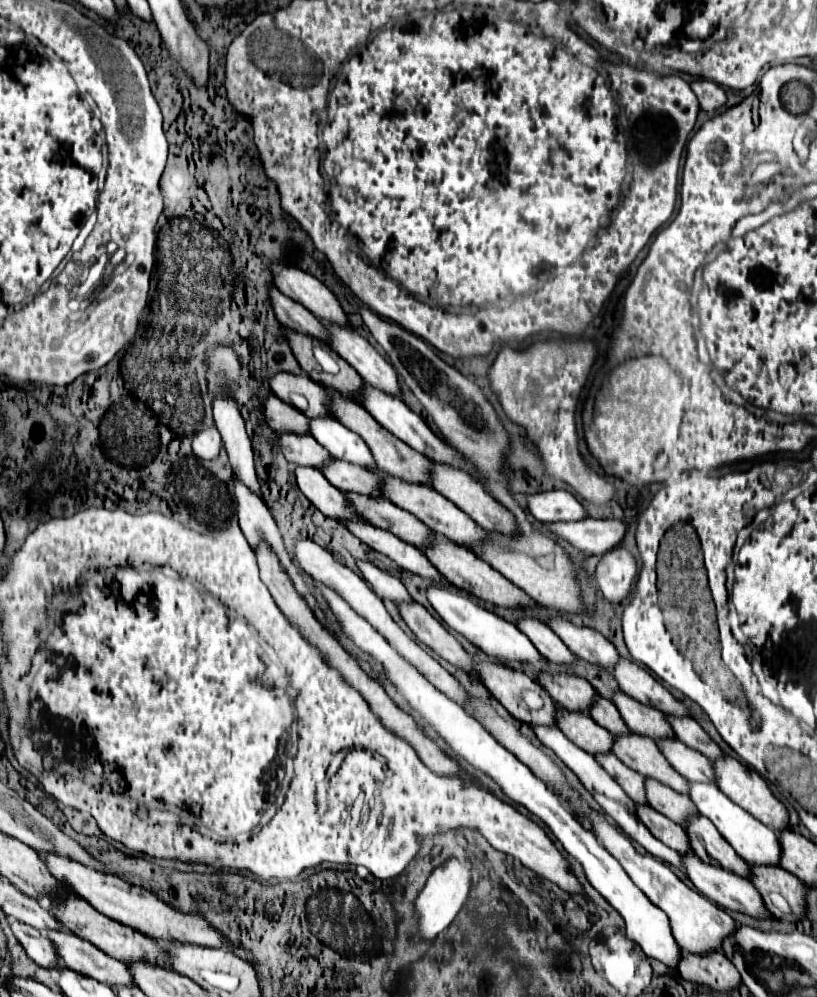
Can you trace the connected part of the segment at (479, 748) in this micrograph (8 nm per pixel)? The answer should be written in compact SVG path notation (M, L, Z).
M313 580L313 584L319 590L319 594L323 596L323 600L327 602L327 606L331 608L331 614L333 614L337 626L341 628L341 632L361 652L369 654L375 662L379 662L383 666L385 680L401 694L403 702L409 706L411 714L417 714L427 724L431 724L433 730L437 732L437 736L449 746L449 750L459 760L465 760L469 766L473 766L475 770L489 776L503 790L503 794L507 798L511 798L515 804L525 806L533 816L537 816L553 832L553 836L559 840L559 844L569 854L569 858L573 858L575 862L581 864L589 884L623 916L623 920L627 924L627 936L633 942L637 942L647 956L657 958L675 970L677 960L679 960L677 958L679 946L671 936L667 916L657 906L653 906L647 900L647 896L631 882L631 878L621 868L621 864L601 846L601 842L593 836L593 832L583 828L573 818L573 814L565 808L565 804L557 796L553 796L553 792L541 780L537 780L523 762L519 762L511 752L507 752L473 716L469 716L457 702L449 700L443 692L437 692L437 688L433 688L433 684L429 684L429 680L425 680L425 676L421 676L421 672L417 672L417 668L413 668L413 664L409 664L409 660L401 658L399 652L395 652L395 648L391 648L391 644L381 634L377 634L369 622L363 620L363 616L357 616L357 612L353 612L353 608L349 608L349 604L345 604L345 600L337 592L333 592L331 588L327 588L325 584L321 584L317 580Z

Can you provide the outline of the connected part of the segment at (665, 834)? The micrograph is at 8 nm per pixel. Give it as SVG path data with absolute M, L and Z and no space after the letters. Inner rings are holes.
M635 804L635 812L637 812L637 818L649 828L649 832L655 838L659 838L663 844L667 844L677 852L685 852L685 848L689 850L689 842L685 840L687 838L685 830L679 824L675 824L673 820L659 814L647 804Z

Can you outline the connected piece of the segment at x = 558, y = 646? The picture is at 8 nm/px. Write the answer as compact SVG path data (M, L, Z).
M519 618L517 628L533 642L533 646L549 660L563 664L563 662L573 662L575 654L559 640L559 636L545 626L543 622L535 618Z

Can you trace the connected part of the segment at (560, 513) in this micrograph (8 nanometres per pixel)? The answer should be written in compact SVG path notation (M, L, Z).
M567 490L537 492L527 496L529 512L539 522L557 522L557 520L581 520L587 516L583 506Z

